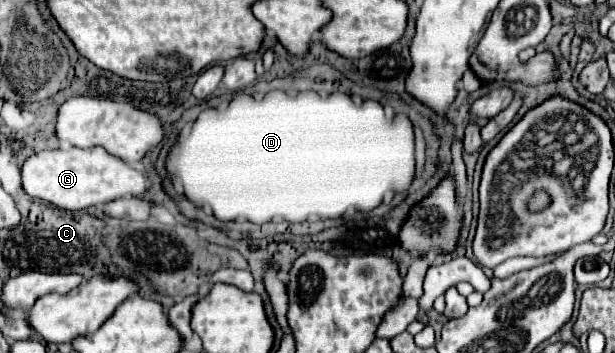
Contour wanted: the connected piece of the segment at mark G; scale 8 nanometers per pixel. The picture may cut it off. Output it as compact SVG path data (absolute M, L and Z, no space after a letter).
M101 147L93 149L55 149L55 151L41 151L31 155L21 169L23 189L31 197L39 197L47 203L57 205L59 209L87 209L97 205L107 205L119 197L127 195L143 195L147 191L147 175L119 157L105 153Z

